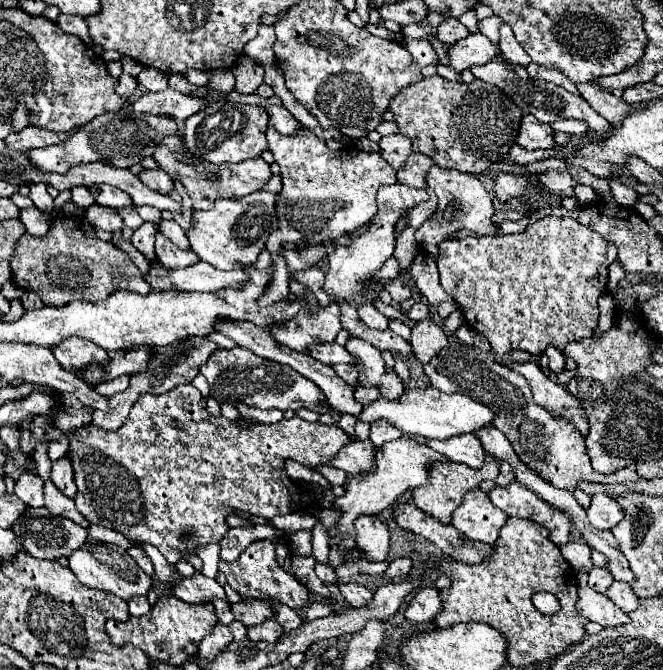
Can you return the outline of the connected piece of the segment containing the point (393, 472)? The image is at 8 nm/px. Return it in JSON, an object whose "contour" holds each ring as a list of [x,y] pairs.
{"contour":[[[401,437],[397,441],[385,443],[381,447],[381,455],[377,455],[381,459],[377,459],[375,469],[361,477],[355,475],[349,479],[349,483],[345,485],[345,493],[341,497],[337,497],[333,501],[333,509],[337,509],[339,513],[343,513],[337,521],[337,525],[333,529],[329,529],[329,547],[331,549],[343,549],[343,551],[351,551],[355,547],[355,519],[361,515],[377,515],[387,507],[393,507],[397,503],[397,499],[413,489],[419,487],[427,481],[427,467],[431,461],[445,461],[443,455],[437,455],[437,451],[429,451],[429,447],[423,447],[423,443],[417,443],[413,439]]]}

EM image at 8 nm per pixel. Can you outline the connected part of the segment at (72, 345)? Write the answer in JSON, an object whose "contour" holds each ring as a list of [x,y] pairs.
{"contour":[[[67,337],[59,345],[55,345],[51,351],[55,359],[61,363],[61,367],[71,373],[83,371],[89,363],[99,363],[99,365],[109,363],[109,355],[105,349],[79,337]]]}

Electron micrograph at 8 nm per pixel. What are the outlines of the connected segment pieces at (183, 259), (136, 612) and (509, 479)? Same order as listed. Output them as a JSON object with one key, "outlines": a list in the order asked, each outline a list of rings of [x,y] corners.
{"outlines":[[[[157,227],[157,239],[155,239],[155,251],[157,251],[157,259],[165,265],[165,267],[189,267],[195,261],[199,261],[191,251],[183,251],[177,245],[173,245]]],[[[135,597],[133,601],[129,601],[131,617],[143,617],[149,613],[149,609],[151,609],[151,605],[149,605],[147,597]]],[[[499,461],[499,463],[501,463],[501,471],[499,471],[499,477],[495,479],[495,483],[497,483],[499,487],[505,487],[507,483],[513,483],[513,481],[515,481],[515,475],[513,475],[509,463],[505,463],[505,461]]]]}

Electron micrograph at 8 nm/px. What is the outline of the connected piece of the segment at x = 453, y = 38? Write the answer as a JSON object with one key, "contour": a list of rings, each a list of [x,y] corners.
{"contour":[[[449,17],[445,19],[439,27],[437,27],[437,37],[443,41],[443,43],[457,43],[459,39],[467,37],[469,31],[465,25],[459,23],[459,19],[455,17]]]}

